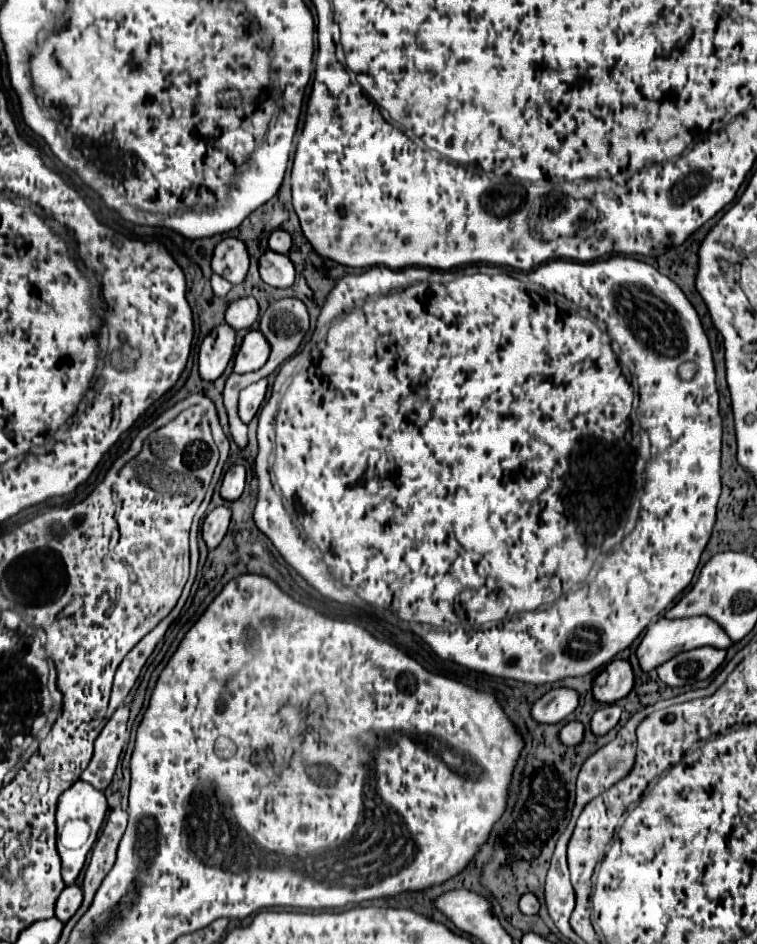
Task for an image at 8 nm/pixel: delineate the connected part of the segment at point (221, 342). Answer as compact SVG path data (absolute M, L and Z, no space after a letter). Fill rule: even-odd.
M228 324L216 326L200 344L198 374L202 380L212 382L226 370L236 344L236 332Z

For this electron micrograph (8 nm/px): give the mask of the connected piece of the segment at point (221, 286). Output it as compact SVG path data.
M218 274L212 276L212 292L214 292L216 296L226 296L226 294L230 292L230 288L232 288L232 284L230 284L228 280L220 278Z

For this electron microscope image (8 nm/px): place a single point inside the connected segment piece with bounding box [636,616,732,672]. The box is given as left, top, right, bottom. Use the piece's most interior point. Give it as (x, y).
(663, 639)

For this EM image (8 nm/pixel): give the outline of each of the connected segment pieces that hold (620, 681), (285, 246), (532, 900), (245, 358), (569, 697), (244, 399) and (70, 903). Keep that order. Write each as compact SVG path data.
M614 660L606 664L600 670L600 674L594 678L592 694L598 702L612 704L628 696L632 686L634 686L634 674L632 674L630 664L626 660Z
M274 230L270 240L268 240L268 246L270 246L270 250L274 250L278 254L288 254L288 250L292 246L292 238L284 230Z
M524 894L522 898L520 898L520 902L518 902L518 908L520 908L520 912L522 914L538 914L538 908L540 908L540 902L538 902L538 898L534 896L534 894Z
M250 330L236 352L234 372L246 374L262 368L268 360L268 354L270 354L270 344L266 342L266 338L258 330Z
M554 688L532 704L530 714L540 724L556 724L562 722L570 712L574 712L576 706L578 706L576 690Z
M258 380L250 386L246 386L242 392L240 392L240 398L238 398L238 416L242 418L244 424L248 424L254 414L258 412L264 396L266 396L266 386L268 386L268 380Z
M72 884L72 886L66 886L62 890L62 894L58 896L58 902L56 902L56 908L54 908L54 916L60 920L60 922L68 922L74 912L80 908L82 904L82 890Z

